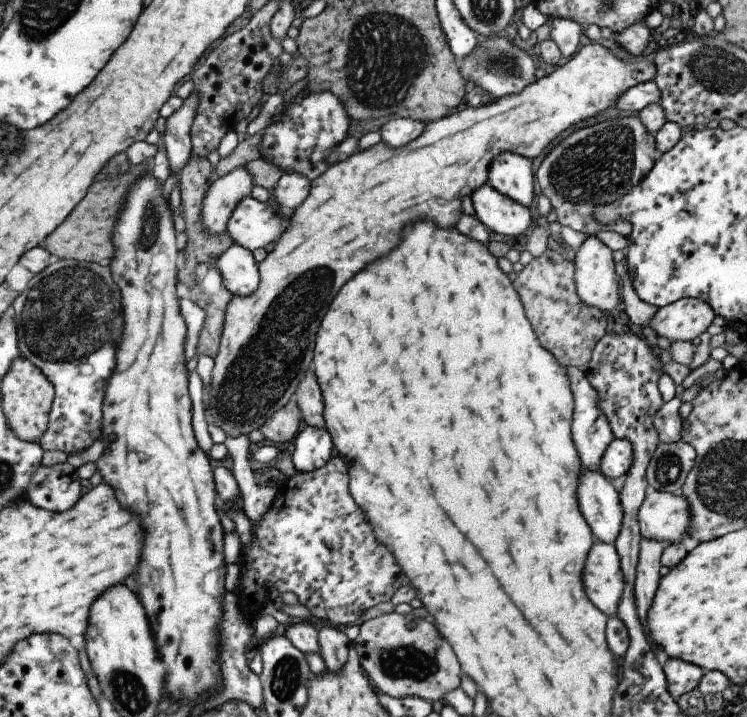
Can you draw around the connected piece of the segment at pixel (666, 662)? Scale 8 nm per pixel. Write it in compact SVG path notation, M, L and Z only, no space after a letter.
M670 657L663 658L662 665L667 676L667 691L676 700L696 689L705 673L703 668L695 664Z

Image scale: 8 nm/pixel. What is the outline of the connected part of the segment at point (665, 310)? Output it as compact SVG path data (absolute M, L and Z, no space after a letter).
M684 297L672 304L660 307L653 319L645 326L652 327L658 337L665 336L671 342L691 341L708 330L715 316L714 309L708 304L708 301L696 297Z

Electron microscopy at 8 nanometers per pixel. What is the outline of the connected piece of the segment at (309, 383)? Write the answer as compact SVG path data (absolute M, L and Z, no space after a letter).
M306 371L296 393L296 396L298 396L297 405L301 410L304 422L311 427L324 429L325 418L323 412L325 406L322 398L323 394L320 394L320 386L316 382L315 374Z

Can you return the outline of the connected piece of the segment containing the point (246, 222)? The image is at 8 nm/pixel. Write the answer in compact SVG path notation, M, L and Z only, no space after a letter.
M248 195L234 207L226 230L234 243L253 251L276 241L290 221L291 213Z

